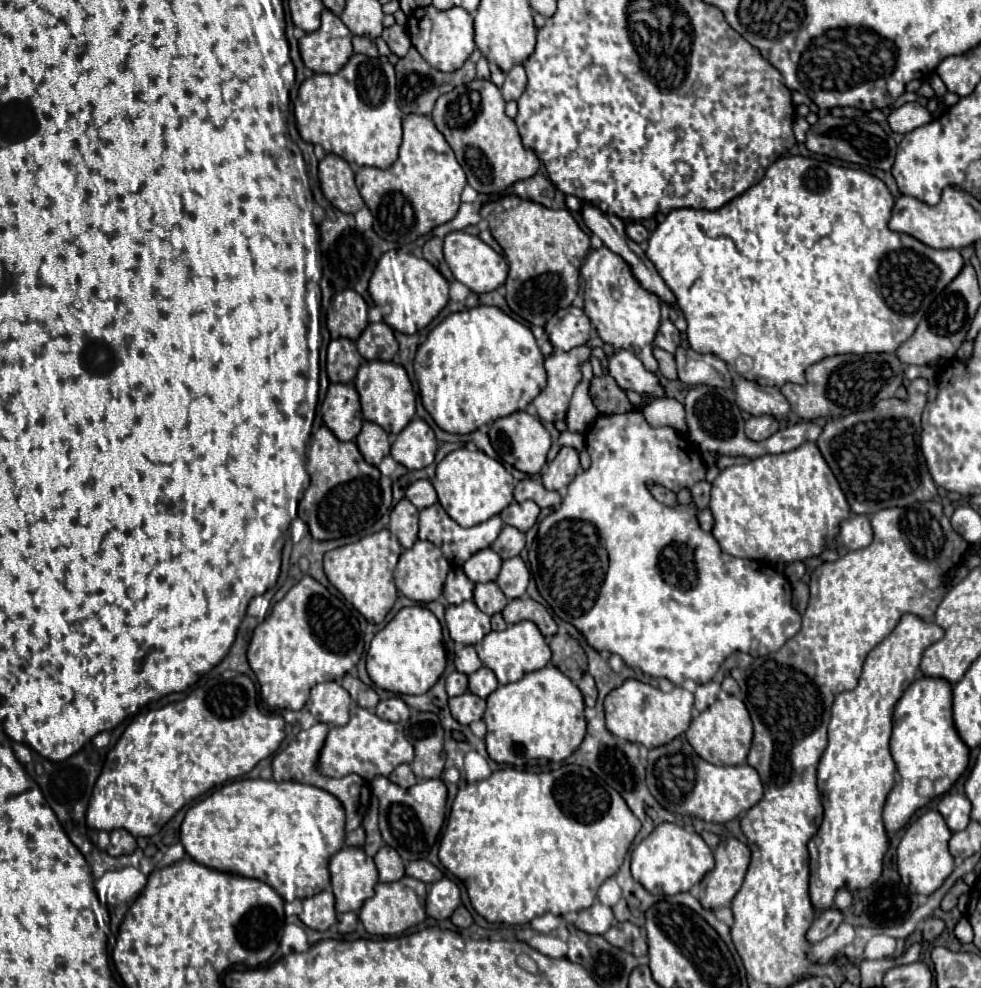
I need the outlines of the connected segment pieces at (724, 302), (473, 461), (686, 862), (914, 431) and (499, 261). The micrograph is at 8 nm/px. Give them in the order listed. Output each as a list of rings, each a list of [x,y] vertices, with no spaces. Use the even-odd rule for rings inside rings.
[[[790,156],[780,158],[768,168],[766,176],[752,186],[748,192],[732,200],[728,206],[720,210],[694,210],[694,208],[680,208],[672,210],[664,222],[652,232],[648,240],[646,256],[656,266],[658,274],[664,278],[668,288],[674,292],[678,308],[682,310],[686,322],[688,322],[688,342],[694,352],[698,354],[714,354],[720,360],[724,360],[732,372],[746,380],[758,380],[764,386],[776,386],[782,388],[786,382],[794,384],[806,384],[806,368],[828,358],[834,354],[868,354],[868,352],[894,352],[902,342],[906,342],[918,322],[922,320],[924,312],[932,304],[934,296],[940,294],[964,268],[964,260],[958,250],[934,250],[922,242],[918,242],[912,236],[904,236],[898,232],[892,232],[888,228],[890,212],[892,212],[894,198],[888,192],[886,184],[872,174],[864,170],[848,170],[838,166],[826,166],[812,158],[802,156]],[[820,180],[828,180],[828,186]]]
[[[458,448],[450,452],[436,468],[434,476],[434,488],[438,492],[438,502],[440,506],[448,512],[448,516],[458,522],[464,528],[482,524],[490,520],[492,516],[500,514],[514,498],[514,476],[494,458],[488,458],[480,450],[468,450],[468,448]]]
[[[664,822],[634,848],[630,868],[632,878],[650,894],[674,896],[680,892],[688,892],[694,884],[698,884],[714,868],[714,856],[700,834],[686,832],[682,826]]]
[[[918,378],[908,386],[906,400],[882,400],[868,412],[856,412],[826,422],[816,446],[838,478],[852,512],[876,514],[882,508],[936,498],[936,484],[920,452],[920,416],[928,402],[926,394],[928,382]]]
[[[464,230],[460,232],[450,232],[444,238],[444,258],[448,268],[452,270],[454,278],[462,284],[466,284],[472,292],[476,294],[486,294],[496,290],[498,286],[502,286],[506,282],[508,276],[508,264],[506,258],[498,252],[494,252],[488,244],[484,244],[478,236],[472,236]]]

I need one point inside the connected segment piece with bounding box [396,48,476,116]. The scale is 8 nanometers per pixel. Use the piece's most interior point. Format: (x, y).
(419, 85)

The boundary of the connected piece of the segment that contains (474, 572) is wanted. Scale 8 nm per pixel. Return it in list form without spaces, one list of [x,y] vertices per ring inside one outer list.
[[[486,548],[476,552],[468,562],[464,562],[462,570],[474,584],[478,584],[478,582],[494,582],[500,574],[500,566],[502,566],[500,556],[496,556],[492,548]]]

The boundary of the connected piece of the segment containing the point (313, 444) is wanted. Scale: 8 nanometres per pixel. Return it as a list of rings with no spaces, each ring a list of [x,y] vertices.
[[[326,426],[310,438],[306,470],[312,482],[300,500],[298,516],[308,524],[314,540],[358,536],[392,508],[392,480],[380,474],[376,466],[366,464],[354,442],[336,440]]]

